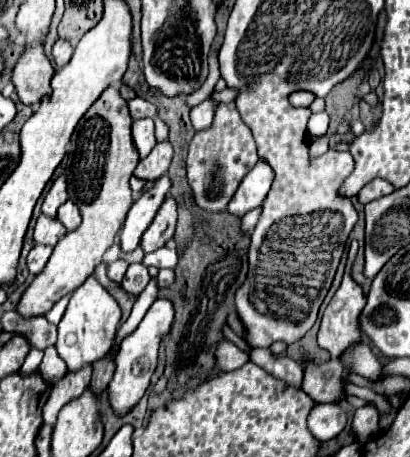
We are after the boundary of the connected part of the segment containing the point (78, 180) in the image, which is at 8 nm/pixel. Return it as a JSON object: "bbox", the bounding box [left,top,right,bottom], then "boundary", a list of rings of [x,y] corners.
{"bbox":[17,94,139,318],"boundary":[[[101,94],[99,100],[87,110],[67,148],[67,182],[69,200],[81,210],[83,222],[77,230],[67,232],[55,246],[45,270],[25,290],[17,312],[25,318],[43,316],[59,298],[79,288],[103,260],[103,254],[115,242],[125,216],[133,204],[129,178],[139,162],[137,150],[131,140],[131,116],[127,102],[115,94]]]}

